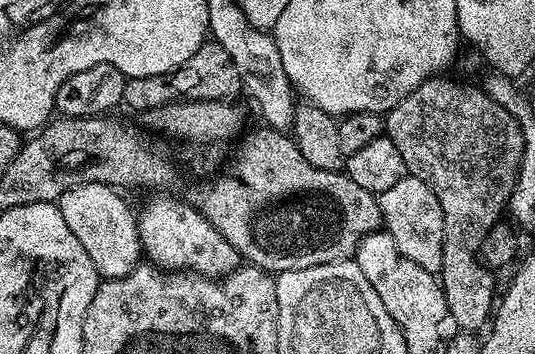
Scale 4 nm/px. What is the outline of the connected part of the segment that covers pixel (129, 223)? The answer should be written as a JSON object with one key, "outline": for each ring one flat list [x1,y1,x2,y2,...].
{"outline":[[89,182,64,192,64,196,60,196,56,203,68,228,72,228,72,236,84,244,84,252,88,252,99,275,106,280,131,274,140,265,144,254,142,242,138,238,135,211,130,211,129,204,118,194,121,193,113,186]]}

